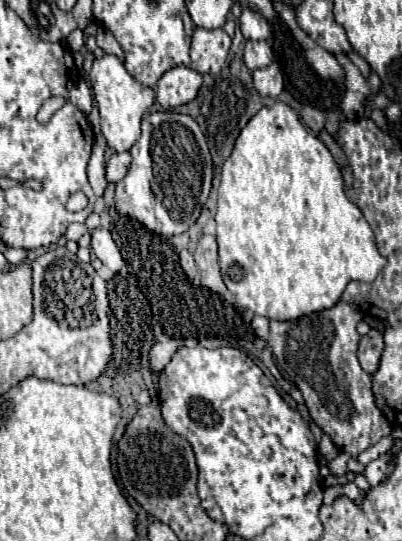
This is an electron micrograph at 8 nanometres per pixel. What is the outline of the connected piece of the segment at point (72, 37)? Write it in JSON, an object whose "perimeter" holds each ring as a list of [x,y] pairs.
{"perimeter":[[[75,29],[67,38],[67,45],[73,52],[80,51],[85,45],[85,35],[80,29]]]}

